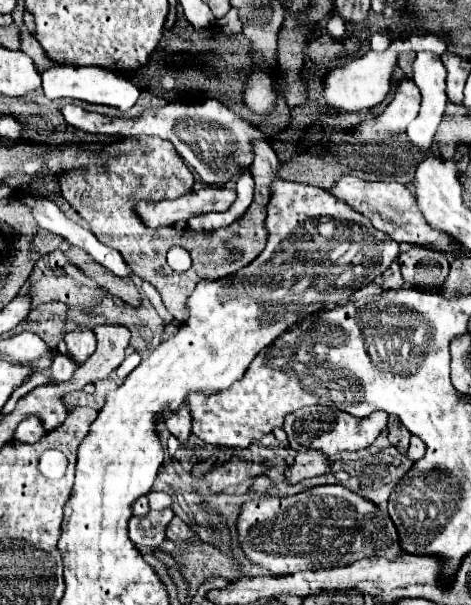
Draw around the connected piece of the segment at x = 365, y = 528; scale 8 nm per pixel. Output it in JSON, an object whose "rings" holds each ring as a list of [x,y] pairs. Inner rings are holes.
{"rings":[[[316,485],[302,493],[290,497],[260,497],[256,501],[244,503],[240,507],[240,515],[236,521],[238,543],[242,553],[254,565],[268,569],[276,575],[290,575],[296,571],[316,569],[316,567],[340,567],[354,563],[356,559],[402,559],[404,549],[400,547],[398,531],[388,513],[380,511],[380,507],[342,485]]]}

